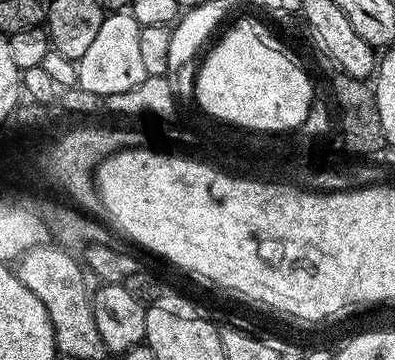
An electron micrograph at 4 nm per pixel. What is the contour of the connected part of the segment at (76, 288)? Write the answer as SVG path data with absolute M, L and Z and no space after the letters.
M40 245L29 249L17 261L17 274L19 280L45 305L49 313L49 321L55 332L63 329L87 329L94 330L95 312L93 310L93 299L87 295L87 283L83 280L84 268L80 260L63 250L58 245Z

